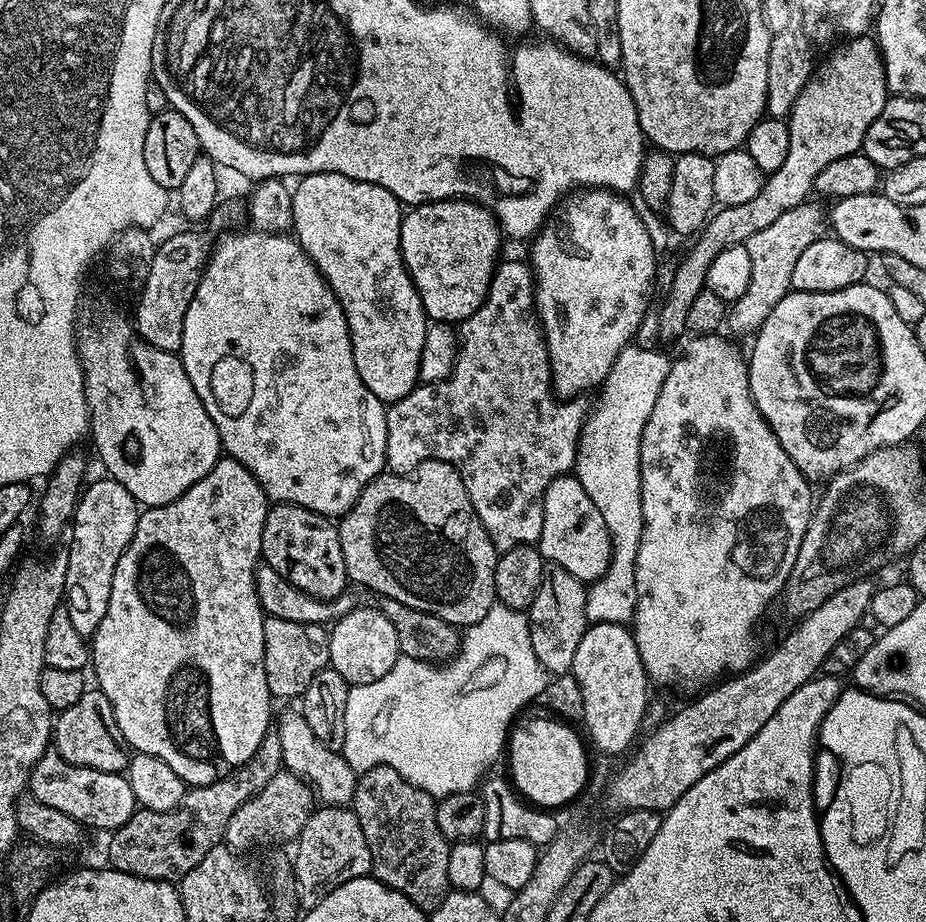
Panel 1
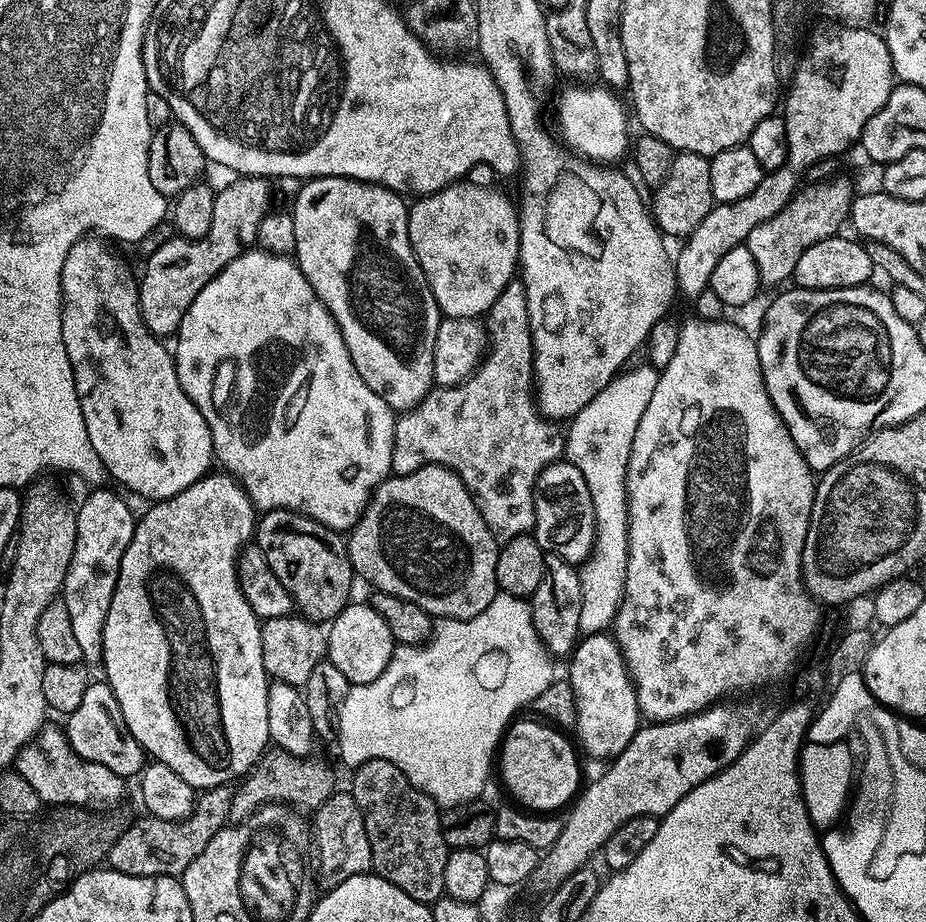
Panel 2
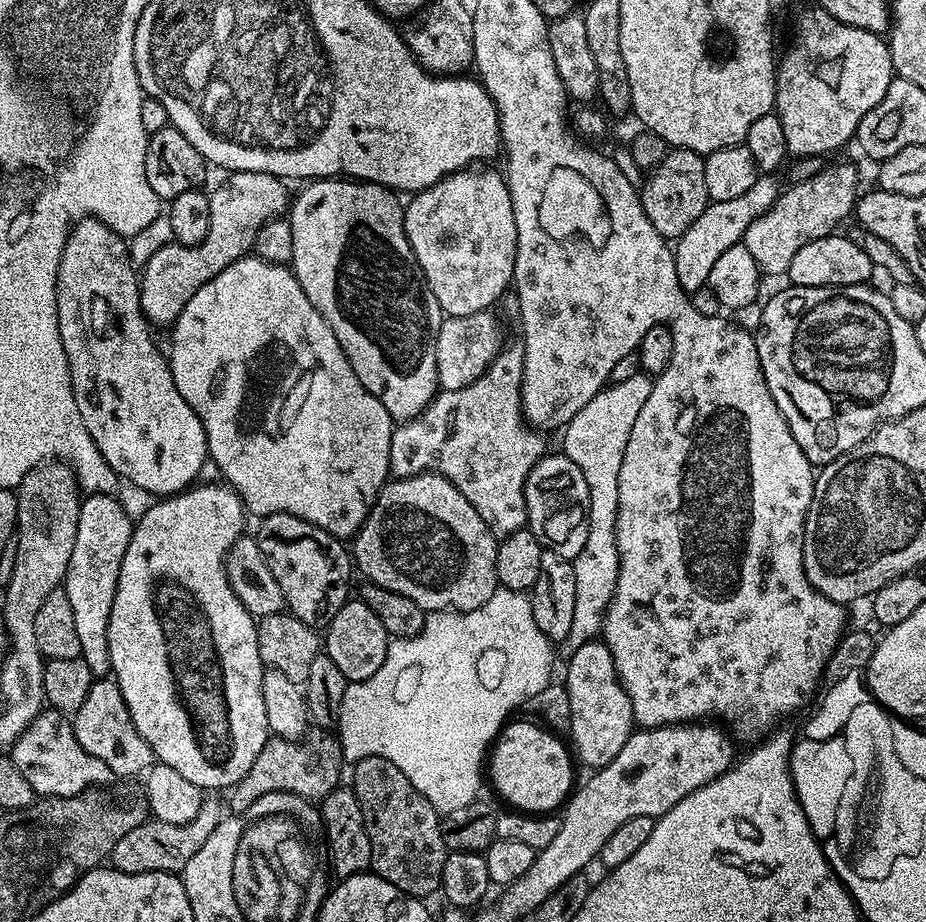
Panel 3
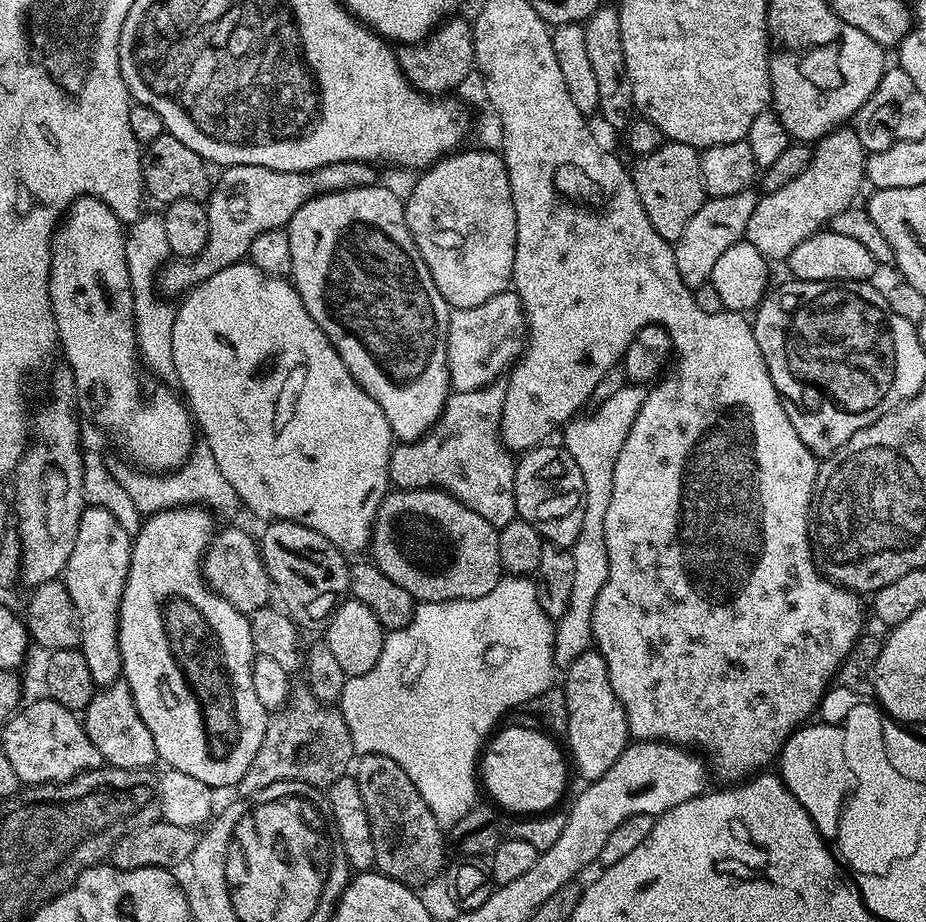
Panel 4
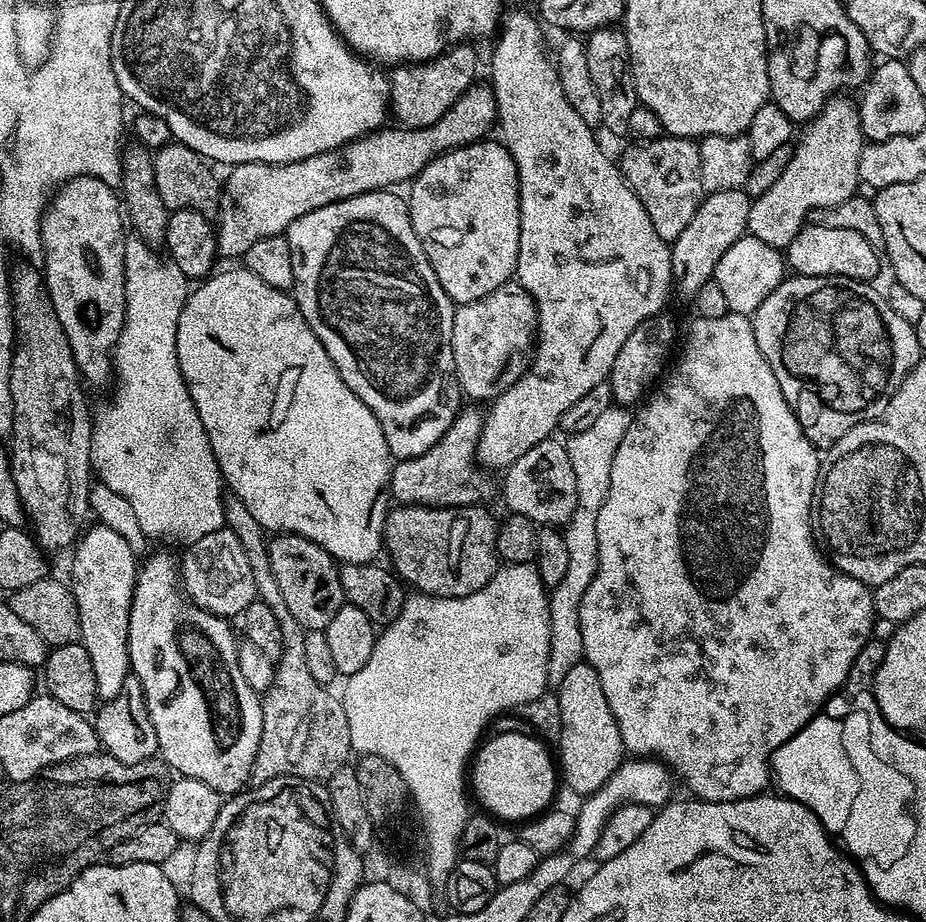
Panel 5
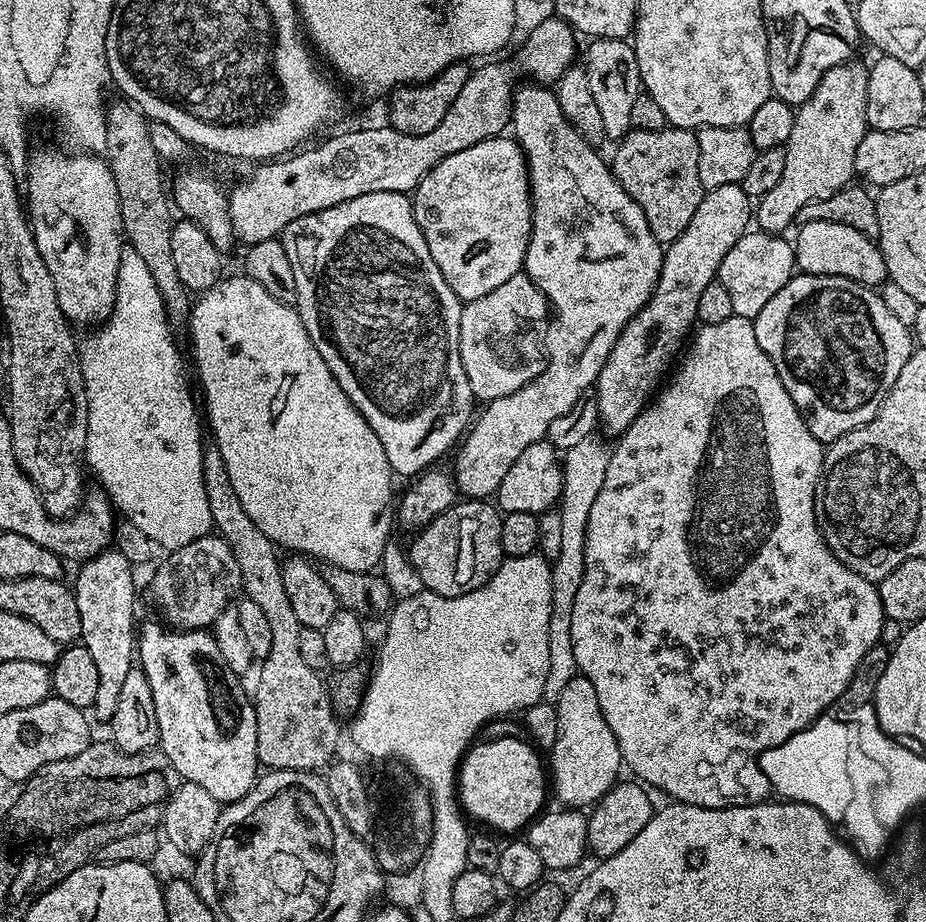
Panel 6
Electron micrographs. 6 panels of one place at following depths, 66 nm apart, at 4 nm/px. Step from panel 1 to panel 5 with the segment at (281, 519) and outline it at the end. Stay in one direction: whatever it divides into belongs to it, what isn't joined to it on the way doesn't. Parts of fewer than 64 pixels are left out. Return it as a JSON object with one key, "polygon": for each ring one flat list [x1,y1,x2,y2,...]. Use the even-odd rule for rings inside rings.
{"polygon":[[297,532,273,535,268,540,268,554,272,558,278,590,282,590,282,598,286,598,290,614,294,614,300,625,310,632,330,626,334,614,338,614,346,602,338,561,329,552,320,551,320,547,310,542,310,538,302,538],[284,548,292,548,292,552,284,552]]}

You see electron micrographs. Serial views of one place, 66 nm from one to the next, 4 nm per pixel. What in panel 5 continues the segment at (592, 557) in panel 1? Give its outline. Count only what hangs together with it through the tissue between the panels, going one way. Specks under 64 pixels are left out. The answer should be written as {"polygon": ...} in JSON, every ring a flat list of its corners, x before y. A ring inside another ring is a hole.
{"polygon":[[556,438,538,442,531,450,526,450,503,473,502,496,507,511,513,516,530,518,537,526,560,528,567,524,578,506,578,482,574,482,574,466,570,466,570,454,563,443]]}

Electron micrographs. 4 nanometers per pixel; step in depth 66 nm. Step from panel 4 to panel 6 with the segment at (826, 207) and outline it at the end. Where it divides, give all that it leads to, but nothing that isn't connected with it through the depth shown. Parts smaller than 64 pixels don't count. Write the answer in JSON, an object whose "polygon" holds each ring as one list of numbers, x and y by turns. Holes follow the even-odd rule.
{"polygon":[[853,58,847,64,826,70,814,94,796,108,794,130,790,130,790,138,783,147,786,164,782,178,769,193,759,198,754,208,754,224,759,231,787,233,792,220,794,224,805,206,828,200,853,183,858,142,869,131,866,114,868,69,867,63]]}

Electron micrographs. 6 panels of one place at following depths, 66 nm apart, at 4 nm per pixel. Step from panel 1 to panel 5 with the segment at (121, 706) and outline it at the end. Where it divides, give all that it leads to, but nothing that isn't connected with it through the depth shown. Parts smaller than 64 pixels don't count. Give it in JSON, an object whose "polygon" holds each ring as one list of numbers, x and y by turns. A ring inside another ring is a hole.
{"polygon":[[154,552,147,557,149,560,145,564,143,561,139,565,136,573,136,585,130,606,128,653,132,663,131,675,136,676,138,682,142,682,150,722,154,722,154,734,158,734,159,755,173,773,206,782,206,786,221,794,239,793,249,783,254,754,258,754,258,742,262,738,261,697,250,686,250,682,242,678,242,670,238,670,238,636,232,633,232,628,228,625,231,623,225,617,202,610,184,595,175,555,172,557,168,552],[188,664,208,664,200,676,200,684,204,688,212,688,209,692,200,688,199,682,192,677,192,668],[211,707,216,712,224,708,228,715,224,720,225,726,236,728,225,744,220,741,220,732,212,721]]}

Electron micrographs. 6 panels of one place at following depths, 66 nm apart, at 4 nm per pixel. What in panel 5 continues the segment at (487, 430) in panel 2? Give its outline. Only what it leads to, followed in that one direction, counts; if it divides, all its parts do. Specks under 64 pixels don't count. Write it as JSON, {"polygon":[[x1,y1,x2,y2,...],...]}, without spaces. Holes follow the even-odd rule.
{"polygon":[[464,406,454,418,450,430,434,444,426,454,418,454,409,460,401,460,393,463,392,486,390,496,393,501,403,502,408,506,427,506,430,508,470,508,483,505,492,495,497,495,498,484,491,480,489,473,478,463,476,451,478,450,480,435,484,426,485,413,479,412,479,407]]}

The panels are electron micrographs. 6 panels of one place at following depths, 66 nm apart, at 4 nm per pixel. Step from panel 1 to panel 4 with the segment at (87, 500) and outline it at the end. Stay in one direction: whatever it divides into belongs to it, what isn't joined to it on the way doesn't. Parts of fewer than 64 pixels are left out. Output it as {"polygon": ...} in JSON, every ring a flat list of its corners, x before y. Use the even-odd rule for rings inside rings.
{"polygon":[[91,506,85,507,82,518,78,522,78,539,74,541,74,550,70,550,70,558,62,573,62,583,74,602,76,621,80,627,79,650,90,665,90,678,94,678,97,689,109,688,115,680,122,676,122,654,118,646,118,618,122,590,126,586,126,574,130,570,130,554,132,553,133,537,122,530,118,518,110,514,110,510,102,510]]}

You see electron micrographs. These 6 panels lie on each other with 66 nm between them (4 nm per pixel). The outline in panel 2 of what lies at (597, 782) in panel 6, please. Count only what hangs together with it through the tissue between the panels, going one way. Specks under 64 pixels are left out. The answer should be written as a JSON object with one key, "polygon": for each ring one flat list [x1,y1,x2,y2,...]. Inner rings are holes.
{"polygon":[[608,634,585,635,577,643,568,662,566,679,574,690,578,706,574,732,580,735,579,747,584,747,590,755,600,760,615,758,622,750,626,750,630,738,634,738,636,729,642,724,636,686,628,672,628,662,619,644]]}

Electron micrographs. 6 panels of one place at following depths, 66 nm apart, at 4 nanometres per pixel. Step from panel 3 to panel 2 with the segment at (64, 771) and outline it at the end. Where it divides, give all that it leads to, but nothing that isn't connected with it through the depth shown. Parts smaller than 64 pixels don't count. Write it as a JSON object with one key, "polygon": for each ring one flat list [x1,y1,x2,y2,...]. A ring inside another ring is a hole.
{"polygon":[[63,727,41,728,35,739,20,752,14,768,34,786,34,794,38,794,45,805,73,804,73,809,100,814,108,810,104,808,114,807,124,796,125,777,114,774,114,770,106,770,106,766,98,766,98,762,83,760,68,744]]}

